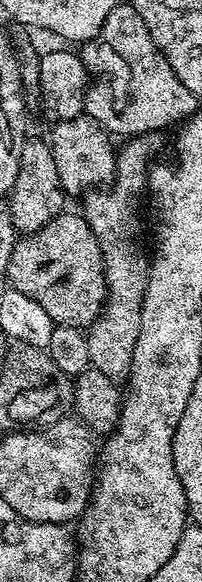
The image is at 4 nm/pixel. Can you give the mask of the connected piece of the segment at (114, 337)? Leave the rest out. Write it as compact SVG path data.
M135 139L118 150L113 184L106 191L92 192L87 206L81 209L93 235L97 235L97 241L101 243L107 276L107 299L103 313L87 333L89 355L93 368L116 383L126 382L131 375L131 361L141 331L141 311L149 280L149 253L147 257L138 209L139 196L149 185L147 160L151 157L151 149L145 142Z

